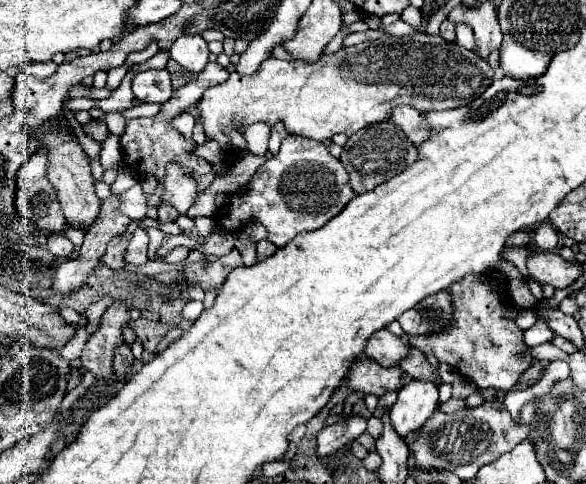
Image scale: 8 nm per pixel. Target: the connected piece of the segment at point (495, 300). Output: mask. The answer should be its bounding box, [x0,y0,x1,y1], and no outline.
[407,271,535,391]

